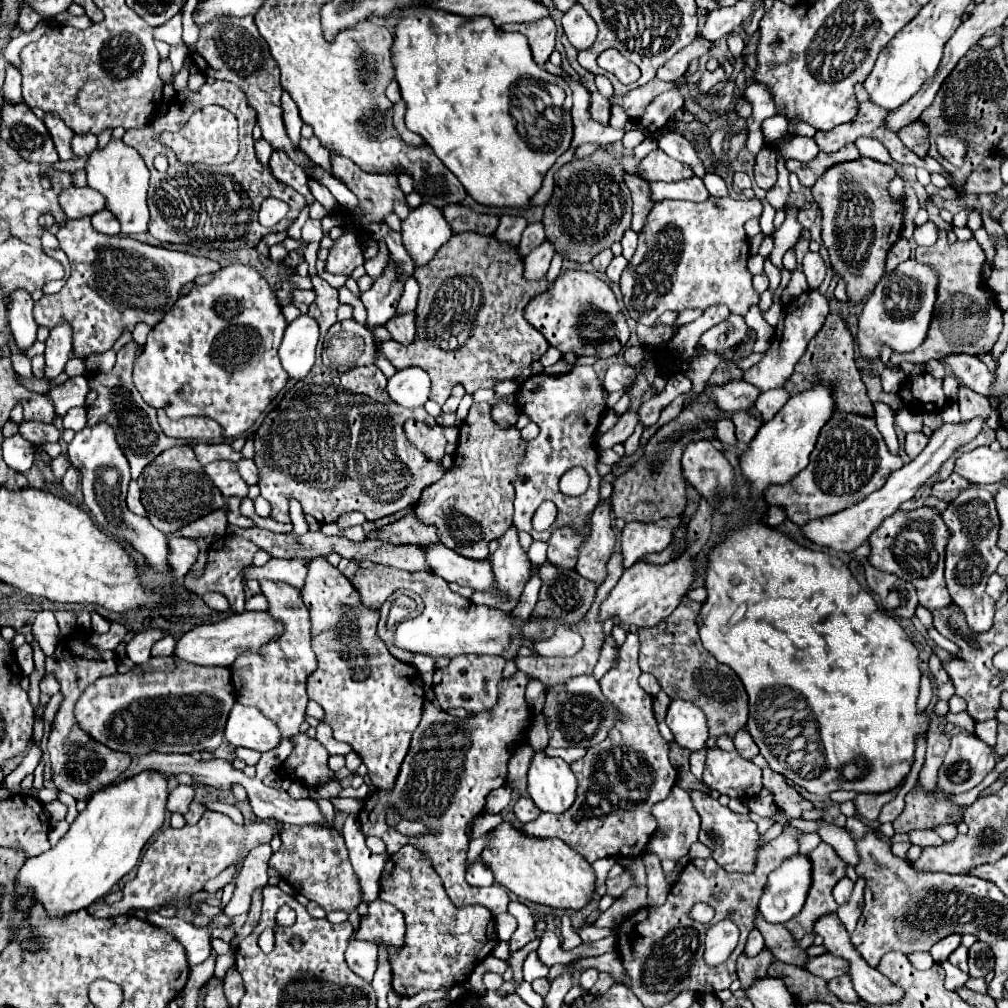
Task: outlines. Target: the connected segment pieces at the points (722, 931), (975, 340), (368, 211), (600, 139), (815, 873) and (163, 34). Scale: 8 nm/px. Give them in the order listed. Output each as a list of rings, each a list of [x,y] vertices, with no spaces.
[[[719,921],[709,927],[705,937],[705,963],[709,967],[717,967],[729,959],[735,945],[739,941],[739,929],[731,921]]]
[[[939,231],[939,239],[931,247],[917,247],[915,259],[937,271],[937,301],[933,319],[925,341],[911,353],[893,353],[891,363],[927,363],[929,359],[943,359],[947,353],[987,353],[993,349],[1001,329],[1003,317],[995,301],[987,297],[981,283],[981,265],[985,263],[985,251],[975,237],[969,241],[949,243],[945,231]]]
[[[331,153],[331,173],[357,195],[367,223],[377,223],[391,215],[395,201],[407,203],[397,173],[365,173],[339,153]]]
[[[563,71],[563,79],[567,81],[571,93],[573,93],[573,141],[569,145],[569,151],[575,151],[583,143],[597,143],[597,145],[611,145],[613,141],[619,141],[623,137],[623,129],[603,127],[597,121],[587,117],[589,107],[589,93],[585,87],[581,87],[579,81],[575,81],[567,71]]]
[[[819,843],[819,847],[809,853],[809,861],[811,861],[813,883],[811,883],[807,901],[801,913],[785,923],[785,927],[791,931],[795,941],[799,941],[805,933],[813,933],[813,925],[819,917],[831,915],[839,909],[831,891],[835,883],[841,877],[845,877],[843,859],[827,843]]]
[[[181,9],[171,21],[167,21],[165,25],[153,29],[155,39],[161,39],[161,41],[169,43],[170,46],[183,45],[183,37],[181,37],[181,21],[183,21],[183,9]]]

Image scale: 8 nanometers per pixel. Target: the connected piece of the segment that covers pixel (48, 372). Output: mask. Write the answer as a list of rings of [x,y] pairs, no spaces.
[[[59,323],[57,327],[53,327],[45,345],[47,345],[47,349],[45,349],[45,379],[51,379],[63,371],[65,363],[71,357],[71,351],[73,351],[71,325]]]

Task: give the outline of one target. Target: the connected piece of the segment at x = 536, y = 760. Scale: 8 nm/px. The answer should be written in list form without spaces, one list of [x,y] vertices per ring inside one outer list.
[[[535,751],[529,765],[529,795],[541,811],[561,813],[575,801],[577,779],[559,757]]]

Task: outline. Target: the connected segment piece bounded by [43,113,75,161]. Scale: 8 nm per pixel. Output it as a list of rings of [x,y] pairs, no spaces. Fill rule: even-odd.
[[[47,113],[45,115],[45,125],[53,137],[53,143],[55,143],[55,149],[59,153],[59,159],[71,159],[73,157],[73,151],[71,151],[71,139],[73,139],[73,131],[59,119],[55,117],[53,113]]]

